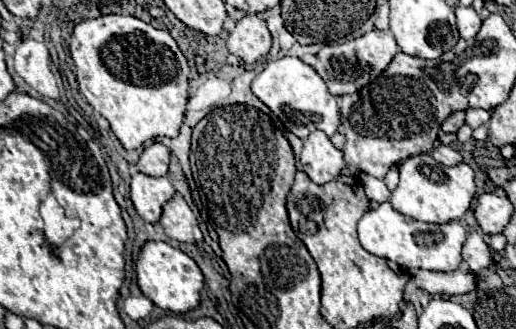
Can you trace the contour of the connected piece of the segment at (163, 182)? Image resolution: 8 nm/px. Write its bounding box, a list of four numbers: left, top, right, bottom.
[131,173,175,223]

